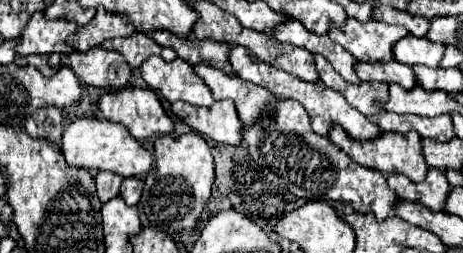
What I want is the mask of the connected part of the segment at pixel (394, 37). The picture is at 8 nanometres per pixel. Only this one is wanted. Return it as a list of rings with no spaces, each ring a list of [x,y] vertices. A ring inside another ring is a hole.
[[[348,19],[344,29],[328,31],[328,37],[334,43],[340,43],[358,61],[366,63],[392,61],[392,45],[408,35],[408,29],[404,29],[402,25],[388,25],[384,21],[362,23],[356,19]]]

